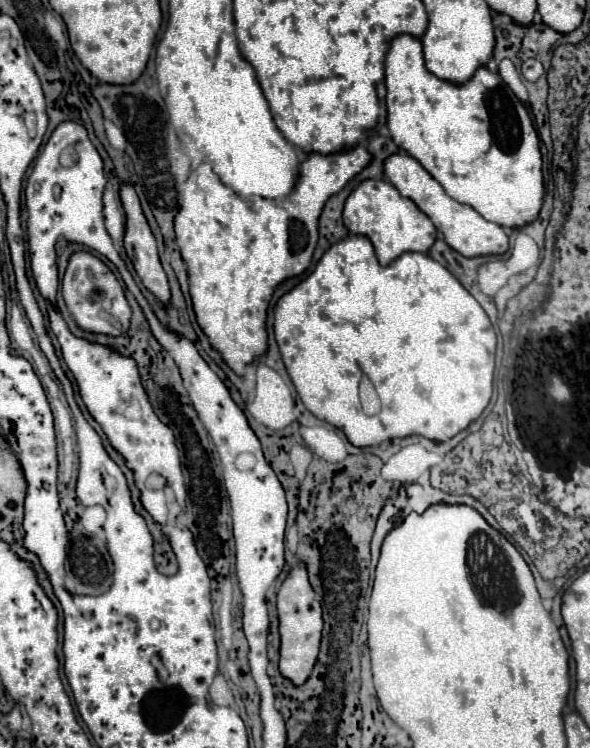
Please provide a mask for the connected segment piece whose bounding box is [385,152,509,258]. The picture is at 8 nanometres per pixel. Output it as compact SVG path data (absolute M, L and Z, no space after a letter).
M399 152L391 158L387 158L385 160L385 178L401 192L401 196L413 200L417 204L417 208L429 216L429 220L435 224L435 228L443 234L445 242L461 256L465 256L465 258L499 256L499 254L507 252L507 248L509 248L507 232L501 226L485 220L471 206L461 204L461 202L453 200L451 196L447 196L445 190L441 188L441 184L409 154Z

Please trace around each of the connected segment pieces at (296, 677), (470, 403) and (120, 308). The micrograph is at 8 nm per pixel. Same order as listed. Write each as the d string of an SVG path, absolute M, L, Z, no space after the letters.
M305 564L295 566L287 580L281 584L281 590L277 594L277 610L279 610L279 632L281 632L281 660L279 668L281 674L293 684L303 684L317 660L319 654L319 642L321 642L321 630L323 630L323 618L321 618L321 604L315 598L315 592L309 584Z
M349 236L333 244L323 254L315 270L277 302L273 330L275 330L275 340L279 340L279 350L287 366L287 372L305 408L319 420L325 420L335 428L343 430L349 442L359 448L377 446L385 441L408 436L425 436L433 442L445 442L455 434L459 434L461 430L465 430L473 420L477 420L481 412L487 408L493 394L493 370L495 370L495 346L497 346L495 330L481 304L455 280L455 276L445 266L441 266L429 254L405 252L389 266L381 266L377 262L371 242L365 236Z
M81 250L81 252L71 254L63 282L61 282L61 292L63 292L63 300L69 312L73 314L73 318L83 330L119 336L121 332L129 328L131 308L125 300L123 288L119 280L115 278L115 274L109 270L109 266L101 262L97 256L93 256L91 252Z

